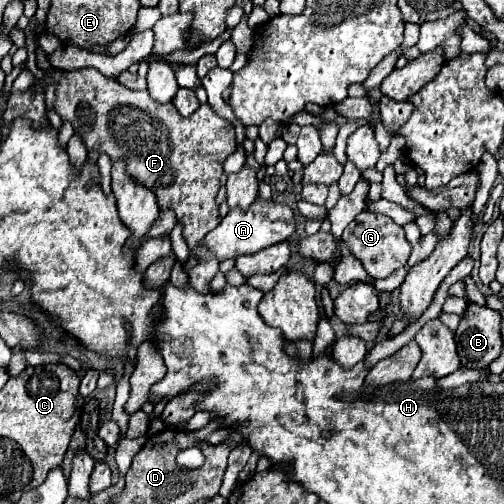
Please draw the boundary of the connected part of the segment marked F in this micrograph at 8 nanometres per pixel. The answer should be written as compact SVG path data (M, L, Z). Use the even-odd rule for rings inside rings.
M96 68L64 72L56 84L54 110L72 122L86 148L106 152L112 162L124 158L128 162L128 174L156 194L158 206L176 212L176 218L184 226L182 236L190 252L200 246L200 254L194 254L196 266L188 272L190 284L198 292L208 292L210 280L218 272L218 260L204 248L204 238L222 220L216 194L222 162L236 150L232 124L220 118L208 104L202 104L192 116L184 118L174 104L160 104L146 90L136 92L124 88L118 80L106 78Z

